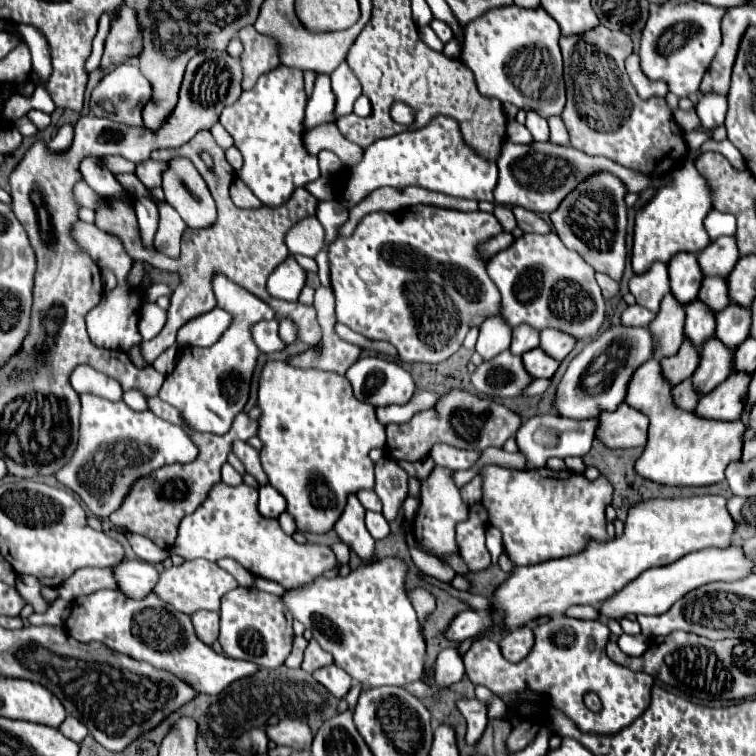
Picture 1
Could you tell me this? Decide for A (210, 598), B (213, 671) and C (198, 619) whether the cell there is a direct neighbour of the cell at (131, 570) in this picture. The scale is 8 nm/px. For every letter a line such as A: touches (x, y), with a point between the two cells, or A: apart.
A: touches (157, 580)
B: touches (133, 596)
C: apart

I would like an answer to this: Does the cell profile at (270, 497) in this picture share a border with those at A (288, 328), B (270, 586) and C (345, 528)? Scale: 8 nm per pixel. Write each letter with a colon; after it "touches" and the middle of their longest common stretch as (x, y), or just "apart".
A: apart
B: apart
C: apart

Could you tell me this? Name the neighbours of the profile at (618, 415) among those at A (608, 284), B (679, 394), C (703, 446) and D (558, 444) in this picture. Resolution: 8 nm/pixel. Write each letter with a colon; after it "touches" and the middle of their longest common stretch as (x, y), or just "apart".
A: apart
B: apart
C: touches (642, 414)
D: touches (596, 426)

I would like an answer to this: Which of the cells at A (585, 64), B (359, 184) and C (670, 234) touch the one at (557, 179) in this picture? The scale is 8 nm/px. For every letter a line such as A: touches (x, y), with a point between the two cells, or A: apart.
A: touches (618, 162)
B: touches (496, 181)
C: touches (666, 185)

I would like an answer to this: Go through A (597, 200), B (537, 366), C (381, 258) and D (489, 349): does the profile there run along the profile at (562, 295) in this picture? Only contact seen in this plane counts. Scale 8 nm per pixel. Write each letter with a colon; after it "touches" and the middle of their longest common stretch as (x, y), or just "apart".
A: touches (573, 249)
B: apart
C: touches (496, 287)
D: touches (504, 321)

